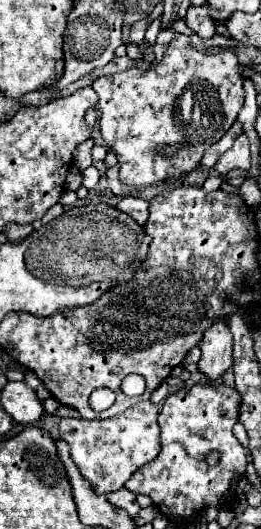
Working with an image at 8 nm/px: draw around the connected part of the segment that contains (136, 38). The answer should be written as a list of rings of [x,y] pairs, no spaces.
[[[141,19],[141,21],[137,21],[137,23],[131,27],[131,31],[129,31],[129,39],[127,39],[127,43],[141,45],[141,43],[145,41],[145,39],[143,39],[145,31],[147,31],[147,19]]]

